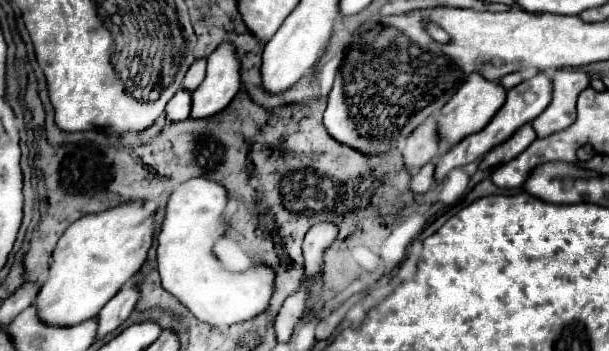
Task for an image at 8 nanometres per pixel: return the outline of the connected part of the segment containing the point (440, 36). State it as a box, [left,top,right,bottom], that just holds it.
[424,22,450,44]

